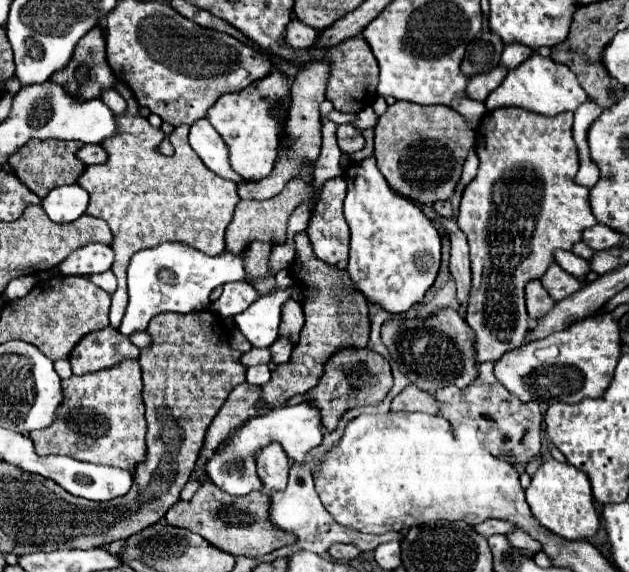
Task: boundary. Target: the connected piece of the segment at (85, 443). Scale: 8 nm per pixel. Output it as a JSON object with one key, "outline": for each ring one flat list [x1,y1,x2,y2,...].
{"outline":[[122,360,118,366,62,380,64,400,56,420,46,430,30,432,36,454,68,454,82,462,108,464,128,472,144,460,146,420,142,402,142,376,138,360]]}

